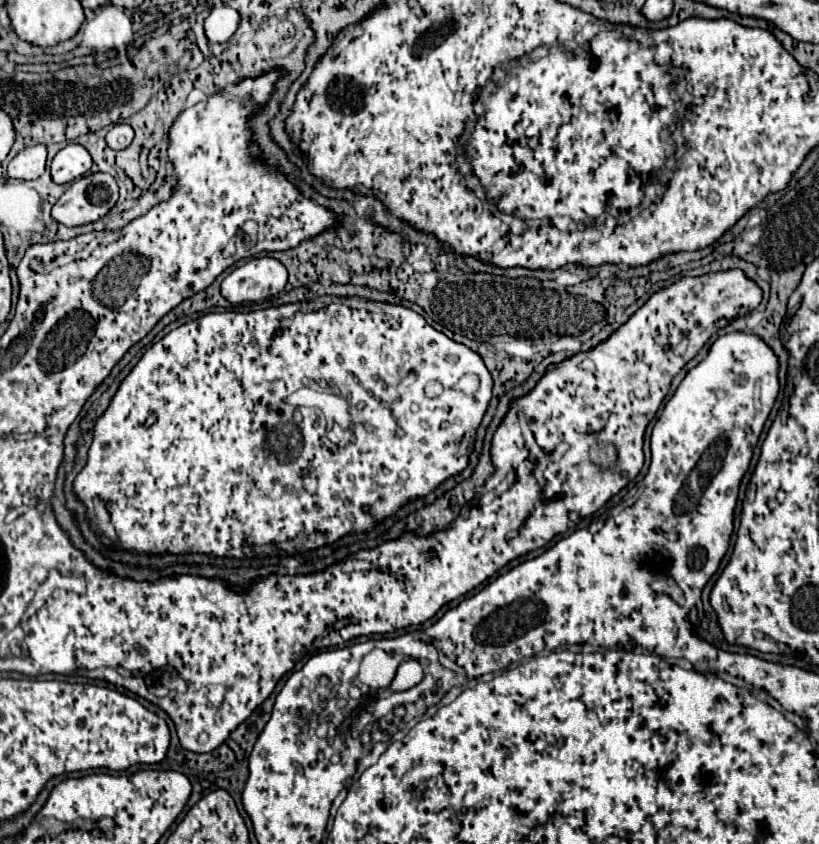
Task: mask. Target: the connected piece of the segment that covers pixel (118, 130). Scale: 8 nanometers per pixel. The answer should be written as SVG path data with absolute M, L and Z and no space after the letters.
M117 124L107 132L105 140L107 140L109 148L123 150L133 142L133 128L129 124Z

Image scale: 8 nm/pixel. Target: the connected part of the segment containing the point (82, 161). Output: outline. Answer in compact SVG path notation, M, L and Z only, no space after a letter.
M69 144L63 150L59 150L57 156L53 158L51 178L57 184L67 184L85 176L91 170L91 166L93 166L91 154L79 144Z

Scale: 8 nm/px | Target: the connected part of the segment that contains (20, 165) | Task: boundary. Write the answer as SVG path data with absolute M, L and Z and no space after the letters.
M43 144L29 146L9 162L9 178L35 180L45 172L45 162L47 162L47 148Z

